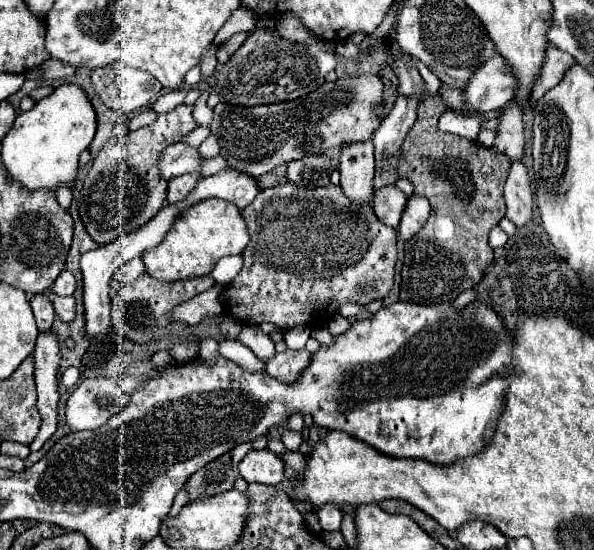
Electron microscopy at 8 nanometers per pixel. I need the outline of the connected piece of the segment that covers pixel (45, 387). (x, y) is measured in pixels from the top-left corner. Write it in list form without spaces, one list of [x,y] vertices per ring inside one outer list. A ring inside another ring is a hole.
[[[53,333],[39,335],[33,351],[35,359],[35,385],[37,385],[37,411],[41,415],[41,426],[34,441],[29,445],[31,451],[39,451],[45,441],[57,429],[57,369],[61,361],[61,345]]]

